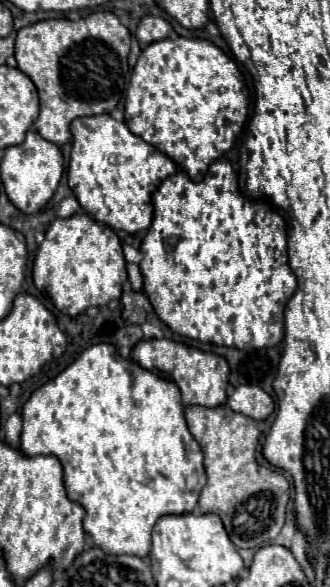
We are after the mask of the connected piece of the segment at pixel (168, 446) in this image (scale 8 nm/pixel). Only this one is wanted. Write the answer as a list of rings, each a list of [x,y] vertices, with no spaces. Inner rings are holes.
[[[98,344],[92,346],[88,350],[84,350],[80,354],[80,358],[76,358],[62,374],[58,374],[52,382],[44,384],[42,388],[38,388],[30,400],[24,404],[22,408],[22,420],[24,420],[24,428],[22,428],[22,440],[20,440],[20,450],[24,456],[56,456],[62,464],[64,470],[64,486],[68,492],[68,498],[76,504],[80,504],[86,510],[84,516],[84,530],[92,536],[94,544],[104,550],[106,554],[134,554],[140,558],[146,558],[150,554],[150,532],[156,524],[156,520],[160,516],[166,514],[188,514],[188,512],[196,512],[198,508],[198,496],[200,490],[206,484],[206,472],[204,472],[204,464],[202,464],[202,450],[198,446],[198,442],[194,440],[194,436],[188,432],[186,420],[184,420],[184,406],[180,402],[180,390],[174,382],[170,380],[162,380],[158,374],[140,368],[136,362],[132,360],[124,360],[122,356],[118,356],[116,348],[112,344]]]

